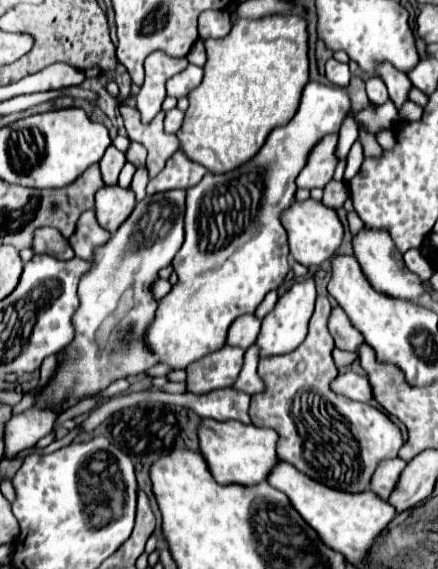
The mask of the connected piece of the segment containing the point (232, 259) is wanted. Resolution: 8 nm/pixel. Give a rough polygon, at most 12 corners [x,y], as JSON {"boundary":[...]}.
{"boundary":[[346,89],[292,121],[186,191],[178,283],[144,335],[186,369],[290,269],[280,219]]}

